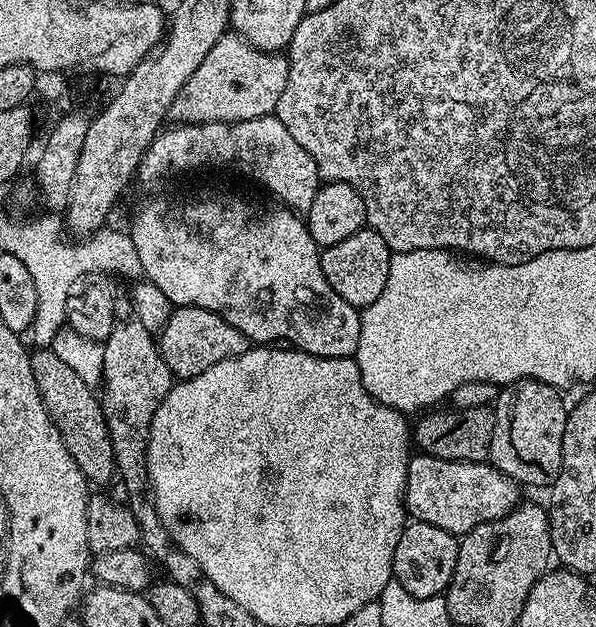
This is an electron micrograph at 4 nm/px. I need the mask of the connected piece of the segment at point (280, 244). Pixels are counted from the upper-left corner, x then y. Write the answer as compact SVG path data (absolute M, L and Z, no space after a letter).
M155 197L152 201L147 201L135 213L135 222L129 226L129 232L133 239L133 244L137 247L138 256L141 259L143 277L159 288L165 294L165 299L169 299L172 306L196 305L205 311L213 311L225 319L225 323L233 323L241 335L245 335L251 343L279 343L284 337L288 346L302 349L304 353L311 353L315 357L354 357L359 342L359 318L360 310L354 309L325 279L321 271L319 255L321 247L309 235L306 220L298 212L286 207L275 207L279 209L250 209L243 201L231 197L228 201L222 201L219 197L207 197L204 201L170 201L167 197Z

